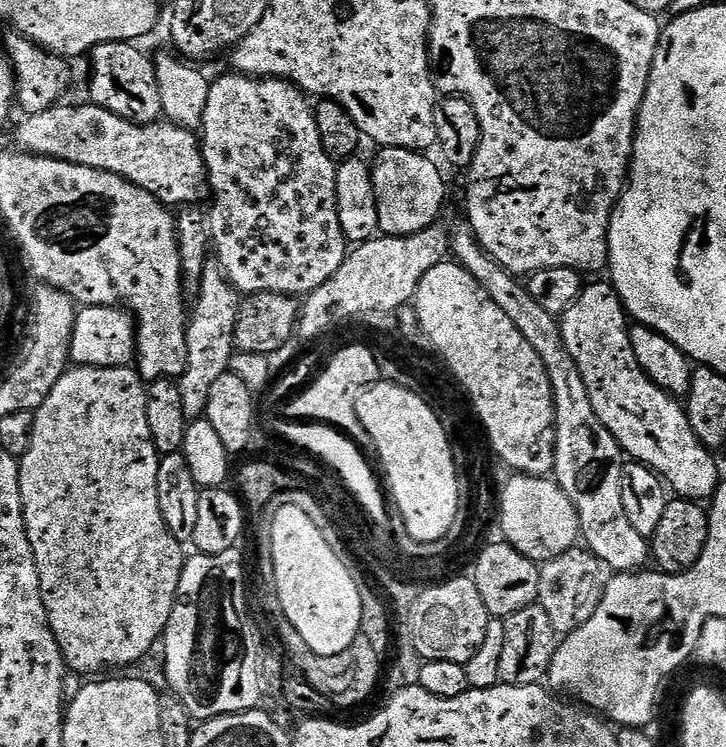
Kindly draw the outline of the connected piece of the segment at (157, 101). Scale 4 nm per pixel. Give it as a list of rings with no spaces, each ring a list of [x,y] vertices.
[[[110,42],[90,53],[92,81],[88,84],[91,103],[118,114],[118,118],[135,124],[155,124],[162,116],[162,94],[158,94],[158,78],[153,57],[132,42]]]

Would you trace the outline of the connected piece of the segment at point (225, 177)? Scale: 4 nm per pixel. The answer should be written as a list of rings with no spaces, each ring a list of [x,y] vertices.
[[[220,76],[210,83],[210,98],[206,98],[206,114],[202,129],[202,151],[204,154],[204,169],[208,171],[208,187],[211,192],[212,213],[206,216],[207,229],[210,233],[210,244],[214,249],[214,260],[219,265],[225,279],[238,293],[244,296],[254,294],[282,294],[293,298],[303,298],[308,293],[318,290],[322,282],[326,282],[342,266],[345,256],[350,251],[350,245],[344,239],[342,226],[338,222],[338,198],[336,197],[337,161],[331,160],[322,150],[322,138],[318,138],[318,122],[314,115],[313,105],[309,97],[287,80],[271,78],[253,78],[251,76]]]

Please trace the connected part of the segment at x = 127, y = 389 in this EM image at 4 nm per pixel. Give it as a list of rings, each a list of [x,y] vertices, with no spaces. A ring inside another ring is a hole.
[[[69,367],[64,376],[58,378],[58,386],[50,390],[50,398],[46,398],[46,402],[42,402],[42,406],[36,409],[32,445],[28,453],[19,461],[24,525],[28,531],[30,546],[34,550],[34,562],[38,566],[38,582],[42,590],[42,602],[46,606],[46,614],[50,622],[50,630],[62,650],[65,665],[73,673],[80,673],[84,678],[107,673],[104,672],[107,668],[124,668],[127,664],[136,664],[155,644],[157,647],[161,643],[164,628],[170,622],[170,614],[174,610],[178,582],[184,569],[185,549],[174,538],[174,534],[170,534],[162,518],[162,510],[158,506],[158,466],[161,455],[152,444],[150,422],[146,422],[147,401],[148,390],[145,381],[140,379],[140,374],[135,367]]]

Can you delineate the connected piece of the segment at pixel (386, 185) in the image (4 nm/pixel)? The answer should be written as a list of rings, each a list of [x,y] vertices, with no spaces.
[[[380,148],[377,151],[376,164],[372,168],[374,198],[378,202],[378,222],[380,232],[385,236],[412,236],[420,230],[441,219],[440,207],[444,204],[444,176],[440,173],[441,165],[431,160],[431,155],[423,152],[411,152],[405,148]]]

